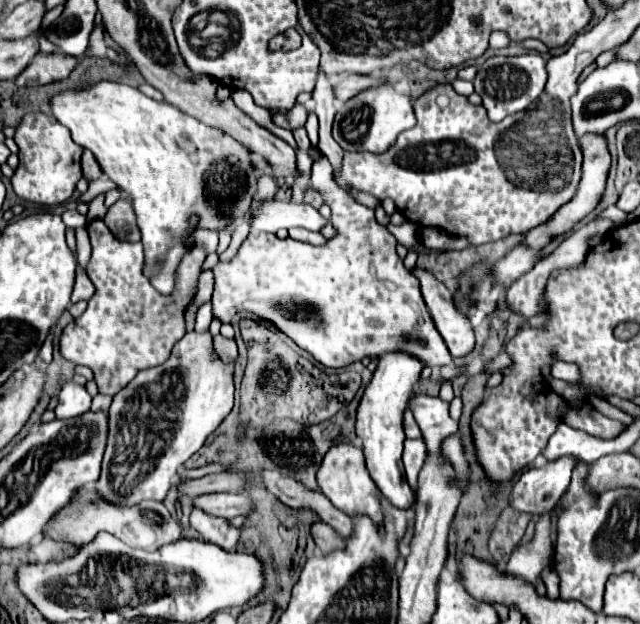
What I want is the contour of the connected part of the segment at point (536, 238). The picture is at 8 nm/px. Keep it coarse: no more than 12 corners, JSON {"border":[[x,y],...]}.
{"border":[[602,135],[582,137],[584,163],[576,195],[546,225],[526,233],[542,249],[568,233],[600,201],[610,169]]}

